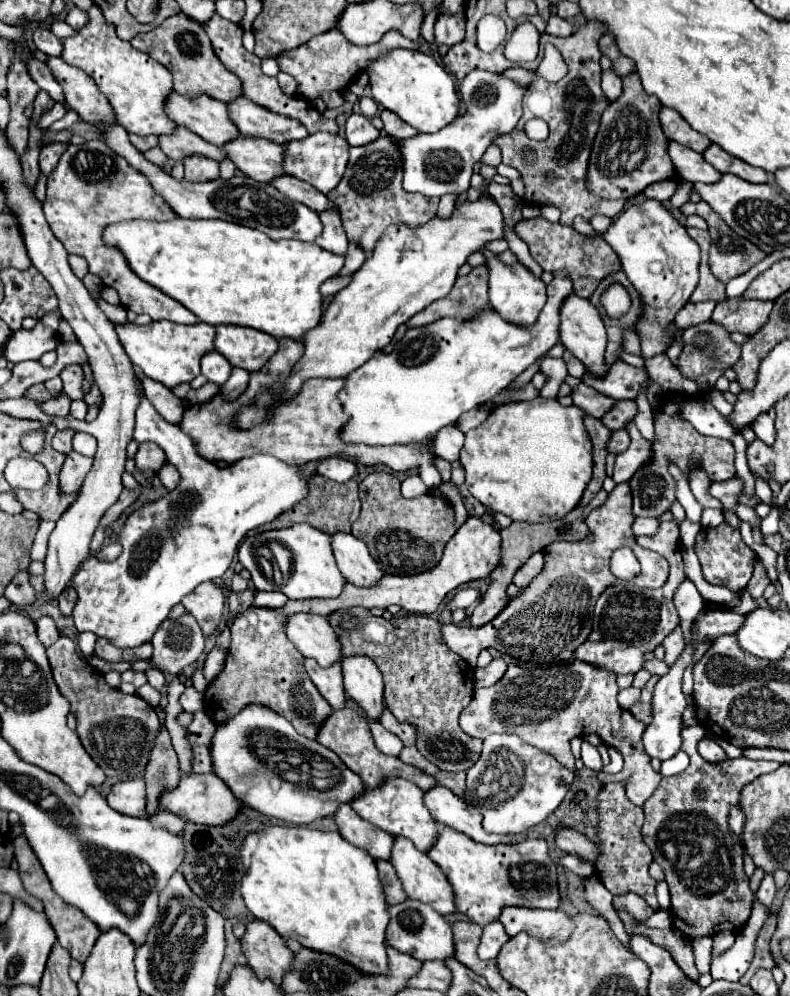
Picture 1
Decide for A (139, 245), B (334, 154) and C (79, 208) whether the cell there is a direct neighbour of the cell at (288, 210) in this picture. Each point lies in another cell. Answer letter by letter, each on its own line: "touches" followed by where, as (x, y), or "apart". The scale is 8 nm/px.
A: touches (225, 220)
B: apart
C: touches (140, 173)

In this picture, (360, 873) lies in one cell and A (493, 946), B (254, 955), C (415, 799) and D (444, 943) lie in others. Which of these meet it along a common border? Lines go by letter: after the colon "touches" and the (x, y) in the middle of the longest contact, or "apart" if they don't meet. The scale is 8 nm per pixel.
A: apart
B: touches (270, 925)
C: apart
D: touches (386, 924)

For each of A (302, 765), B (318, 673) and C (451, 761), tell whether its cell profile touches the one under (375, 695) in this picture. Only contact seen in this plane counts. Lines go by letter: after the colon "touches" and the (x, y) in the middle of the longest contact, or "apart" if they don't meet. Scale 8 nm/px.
A: apart
B: touches (343, 679)
C: touches (376, 667)

